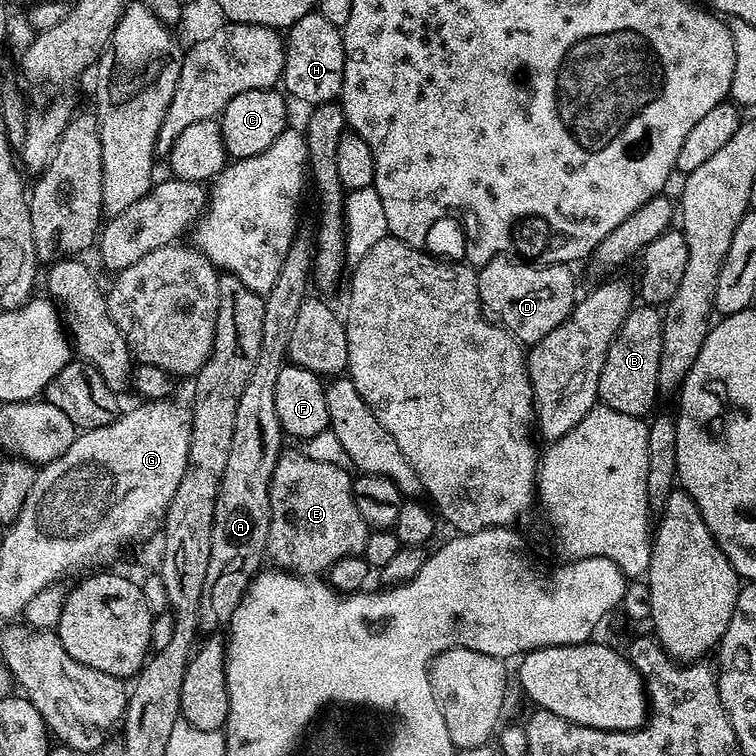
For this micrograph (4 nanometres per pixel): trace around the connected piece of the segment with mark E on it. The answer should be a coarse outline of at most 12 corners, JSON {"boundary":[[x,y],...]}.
{"boundary":[[281,451],[266,553],[316,578],[363,556],[349,472]]}

